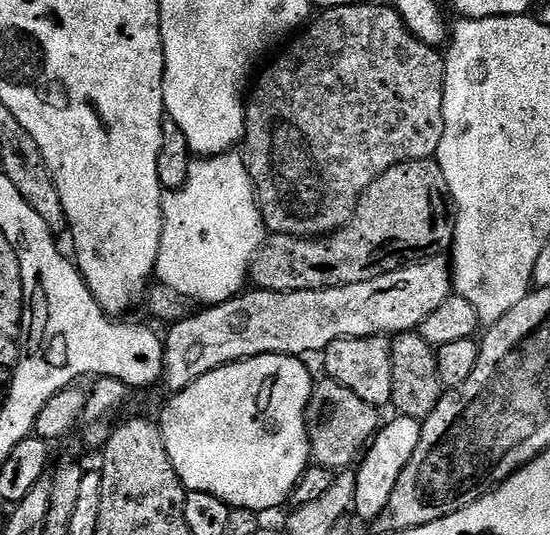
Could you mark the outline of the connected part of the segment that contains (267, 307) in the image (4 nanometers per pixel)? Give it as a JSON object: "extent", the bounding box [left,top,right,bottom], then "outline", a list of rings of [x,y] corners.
{"extent":[161,254,452,392],"outline":[[[443,254],[432,255],[420,263],[408,263],[398,270],[377,276],[368,282],[349,284],[341,288],[297,292],[273,292],[251,288],[227,302],[200,309],[200,314],[188,313],[168,329],[171,331],[165,334],[163,344],[165,364],[161,382],[162,385],[168,386],[168,391],[178,392],[189,388],[189,384],[201,380],[201,376],[222,366],[239,362],[242,358],[253,360],[262,354],[288,354],[290,358],[315,353],[318,355],[326,350],[329,344],[333,344],[333,340],[410,333],[418,329],[426,316],[429,316],[430,312],[435,312],[451,296],[452,290],[450,259]]]}

